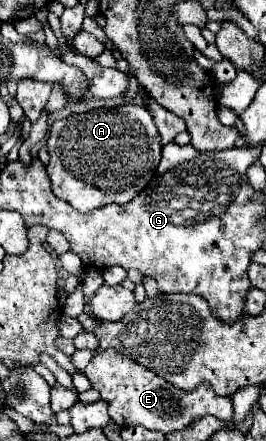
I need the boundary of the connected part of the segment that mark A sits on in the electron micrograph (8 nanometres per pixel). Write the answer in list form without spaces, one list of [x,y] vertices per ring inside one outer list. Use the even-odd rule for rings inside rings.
[[[120,105],[112,109],[94,109],[52,123],[48,137],[50,163],[46,165],[46,171],[50,175],[54,195],[70,203],[74,209],[88,213],[110,203],[128,203],[134,195],[138,195],[160,163],[160,149],[160,135],[146,107]]]

